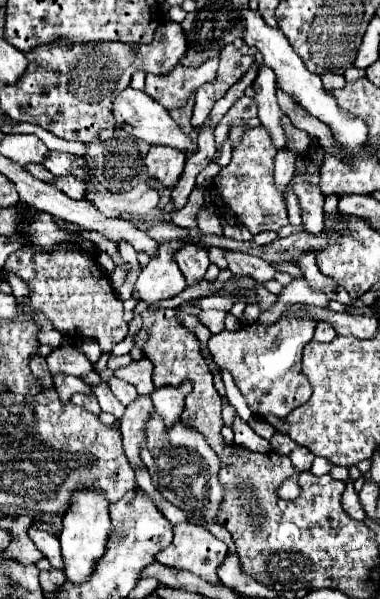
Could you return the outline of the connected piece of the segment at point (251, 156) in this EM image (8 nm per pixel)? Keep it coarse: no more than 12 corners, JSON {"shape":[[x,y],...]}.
{"shape":[[246,128],[214,176],[224,206],[252,232],[288,224],[276,148]]}

